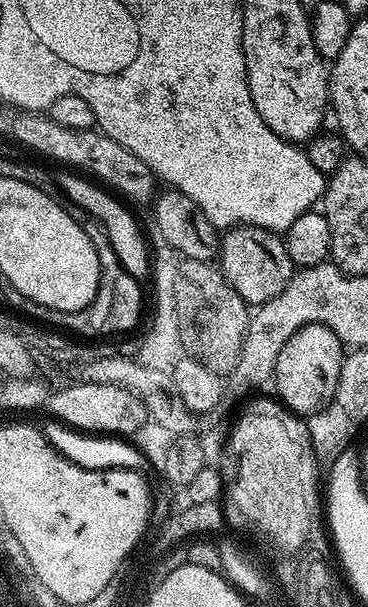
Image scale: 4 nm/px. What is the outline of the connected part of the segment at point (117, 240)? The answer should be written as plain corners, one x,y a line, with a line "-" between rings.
59,170
54,173
54,177
62,199
81,206
82,210
87,211
105,228
105,232
109,236
109,243
113,246
114,253
117,254
117,261
125,271
137,281
146,281
146,276
148,279
152,275
153,261
151,262
151,252
147,249
147,240
143,237
143,232
139,229
134,214
130,212
132,209
114,191
108,190
102,183
88,178
78,171

